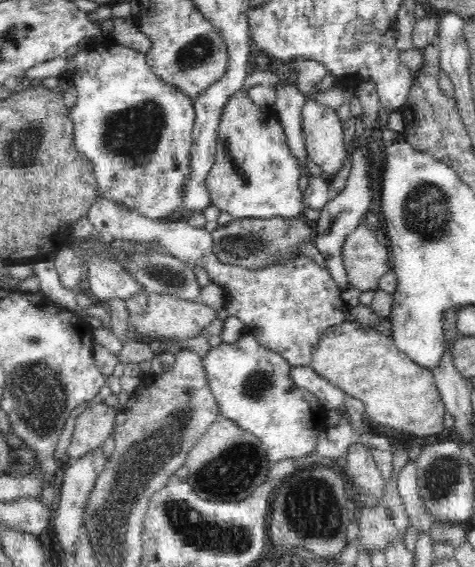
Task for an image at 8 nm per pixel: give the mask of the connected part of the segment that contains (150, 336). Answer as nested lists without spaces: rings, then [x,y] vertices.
[[[146,292],[132,296],[125,300],[129,312],[129,324],[138,334],[139,339],[157,340],[158,338],[172,338],[175,340],[188,340],[204,334],[204,330],[216,320],[223,317],[203,303],[190,302],[176,298],[172,295]]]

